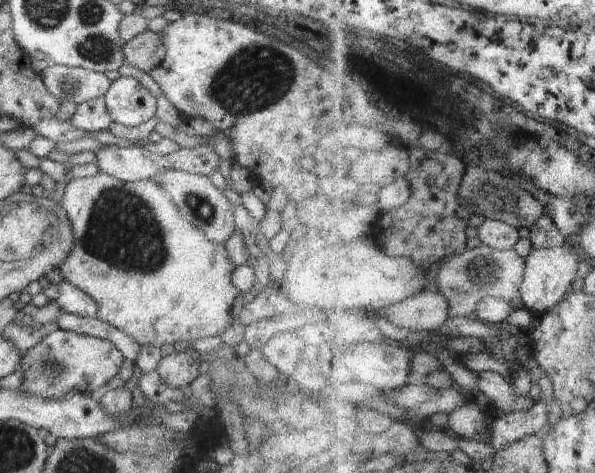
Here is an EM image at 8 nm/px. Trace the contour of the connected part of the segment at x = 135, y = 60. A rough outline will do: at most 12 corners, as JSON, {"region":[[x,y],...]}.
{"region":[[158,34],[123,44],[125,63],[148,72],[165,59]]}

